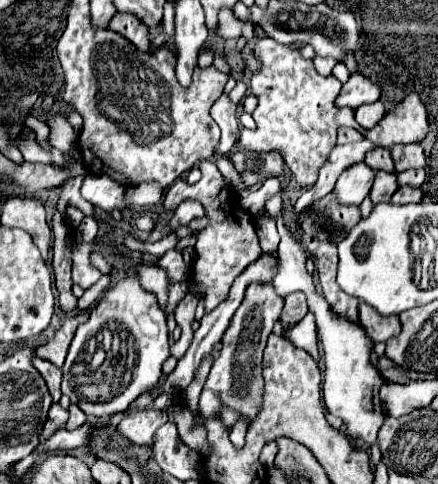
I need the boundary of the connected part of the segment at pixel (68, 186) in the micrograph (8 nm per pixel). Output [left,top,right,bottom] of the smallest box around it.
[58,177,100,222]

